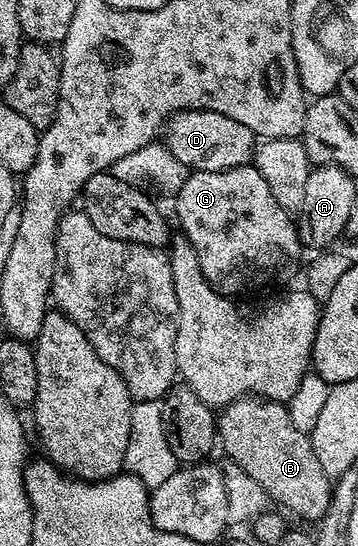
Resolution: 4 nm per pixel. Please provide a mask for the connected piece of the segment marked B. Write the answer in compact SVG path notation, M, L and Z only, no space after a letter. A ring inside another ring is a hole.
M245 396L223 407L218 414L218 442L222 450L224 446L225 452L228 453L227 457L240 465L247 476L253 477L265 489L275 505L285 506L280 508L289 515L297 514L298 517L315 523L327 514L328 507L332 504L333 479L329 478L322 464L318 464L311 437L305 431L299 430L294 420L290 420L285 403L274 402L263 396Z

